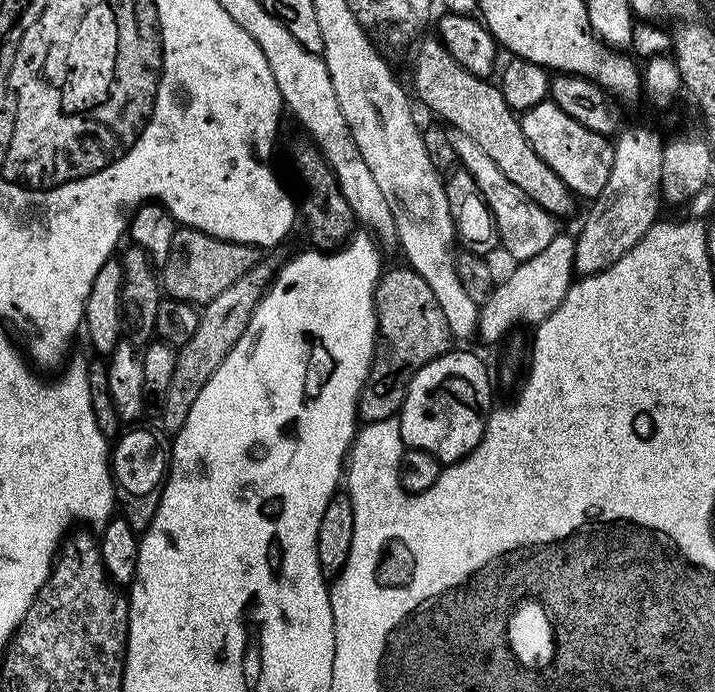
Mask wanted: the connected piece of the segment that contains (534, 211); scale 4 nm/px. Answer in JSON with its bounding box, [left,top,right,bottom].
[473,160,558,262]

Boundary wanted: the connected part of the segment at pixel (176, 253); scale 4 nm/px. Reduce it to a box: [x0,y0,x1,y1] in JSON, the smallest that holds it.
[162,226,258,306]

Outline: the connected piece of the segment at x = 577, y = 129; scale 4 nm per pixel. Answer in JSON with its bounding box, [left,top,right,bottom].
[522,102,614,198]

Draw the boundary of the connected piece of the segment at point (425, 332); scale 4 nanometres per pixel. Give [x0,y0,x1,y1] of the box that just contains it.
[358,266,454,422]

